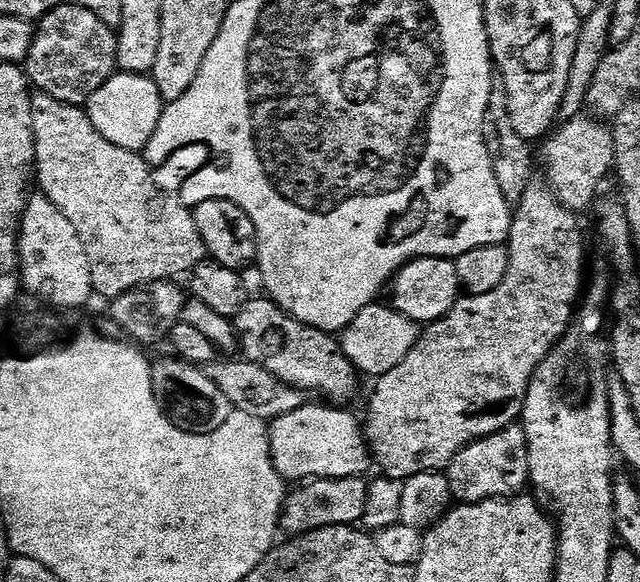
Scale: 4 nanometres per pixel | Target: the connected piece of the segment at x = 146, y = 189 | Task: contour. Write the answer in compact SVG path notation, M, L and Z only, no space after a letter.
M34 92L30 96L31 115L33 116L33 130L35 131L35 181L41 184L40 192L48 201L55 203L55 207L59 207L59 211L63 211L63 215L67 215L67 219L71 219L71 227L75 227L75 231L79 235L79 239L83 243L83 251L87 251L87 259L89 260L89 270L91 271L91 283L93 284L94 294L99 298L106 297L112 299L123 295L127 291L131 291L140 285L146 285L152 281L171 281L180 278L182 275L188 274L194 265L200 265L206 260L207 254L205 244L199 235L199 229L195 227L195 219L193 218L193 210L190 206L184 205L180 196L164 193L159 186L153 182L151 174L151 166L145 162L141 153L132 153L123 147L115 147L115 143L107 143L107 139L103 139L103 135L99 135L99 131L95 131L95 127L91 123L88 112L80 105L68 105L53 99L50 95L41 92Z

